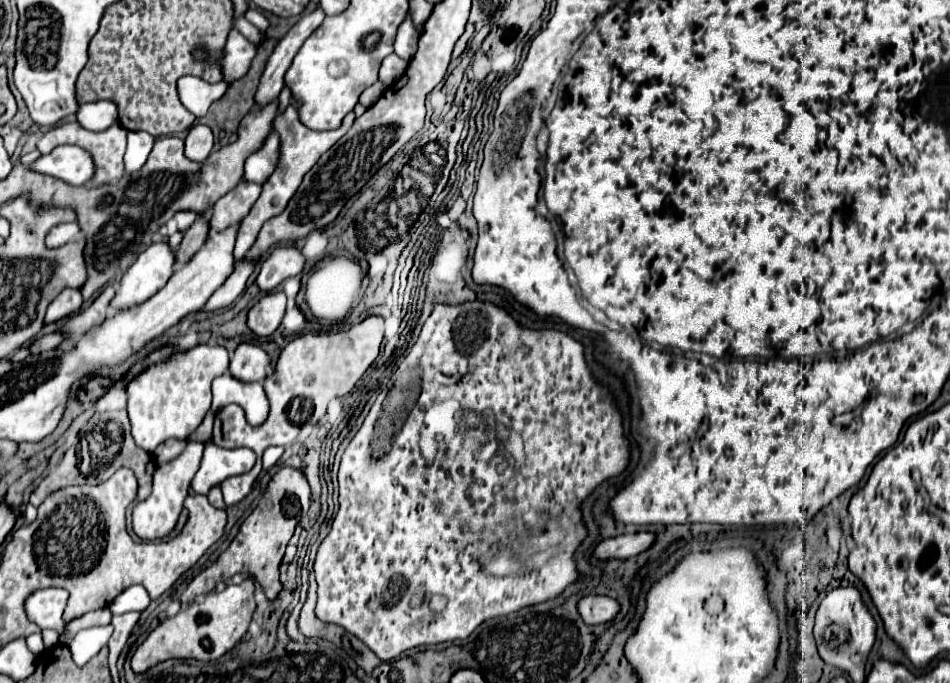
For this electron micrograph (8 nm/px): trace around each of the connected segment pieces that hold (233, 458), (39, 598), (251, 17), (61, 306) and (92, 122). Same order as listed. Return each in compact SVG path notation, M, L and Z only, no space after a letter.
M210 440L206 442L204 448L204 458L200 464L200 470L196 472L192 480L192 488L196 494L208 494L212 486L220 484L228 476L234 474L244 474L250 472L256 464L256 454L250 452L248 448L238 448L238 450L226 450L218 448Z
M44 588L34 592L26 600L26 614L28 620L38 624L42 630L44 628L54 628L54 630L64 630L62 622L62 612L68 600L68 592L64 588Z
M249 9L246 12L246 20L248 22L252 22L256 28L260 28L260 30L266 30L268 28L268 20L266 20L266 16L263 11L259 9Z
M62 290L56 300L48 306L48 312L46 312L46 318L44 322L46 324L52 324L52 322L58 322L70 314L76 314L82 306L82 294L80 292L74 292L74 290Z
M111 100L80 104L76 118L82 127L99 132L118 121L118 109Z

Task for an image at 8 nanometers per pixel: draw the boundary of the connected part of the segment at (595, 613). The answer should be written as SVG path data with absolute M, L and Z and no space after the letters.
M588 594L584 598L578 600L578 614L586 624L602 624L608 622L616 616L618 612L618 602L608 598L608 596L596 596L596 594Z

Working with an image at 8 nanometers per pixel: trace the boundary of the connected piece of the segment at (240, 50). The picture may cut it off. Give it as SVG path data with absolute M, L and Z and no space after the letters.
M232 28L226 40L224 58L222 58L224 80L234 82L242 78L250 66L250 60L254 58L254 52L256 52L256 46L250 44L236 28Z

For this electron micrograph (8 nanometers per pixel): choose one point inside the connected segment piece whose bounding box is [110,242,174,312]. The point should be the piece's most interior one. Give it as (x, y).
(149, 273)

